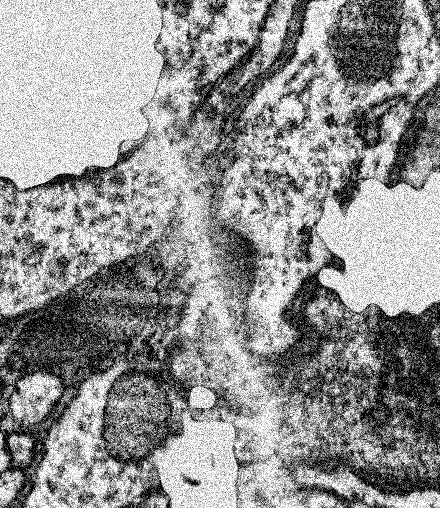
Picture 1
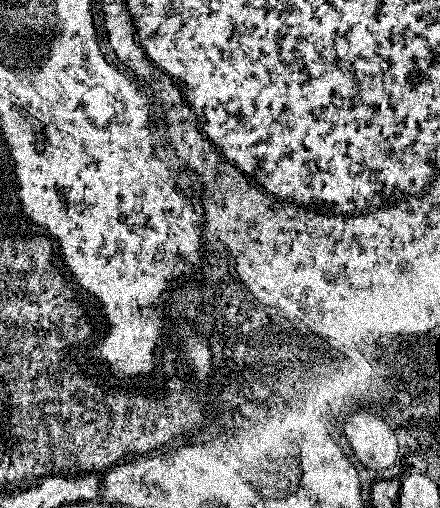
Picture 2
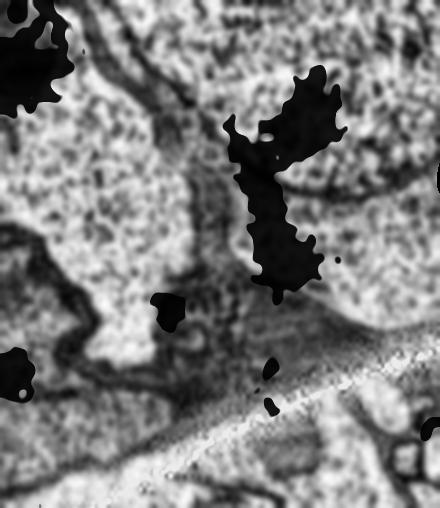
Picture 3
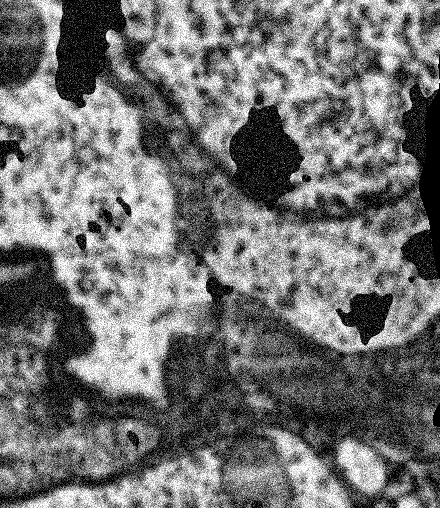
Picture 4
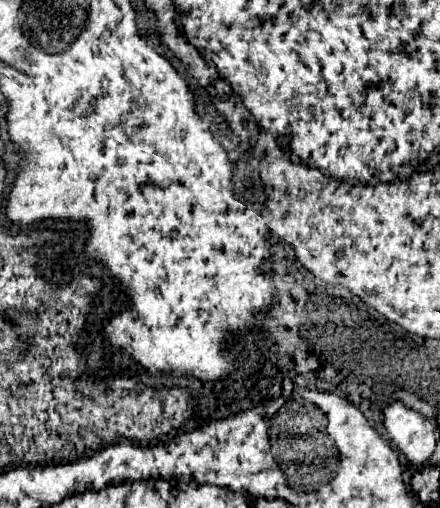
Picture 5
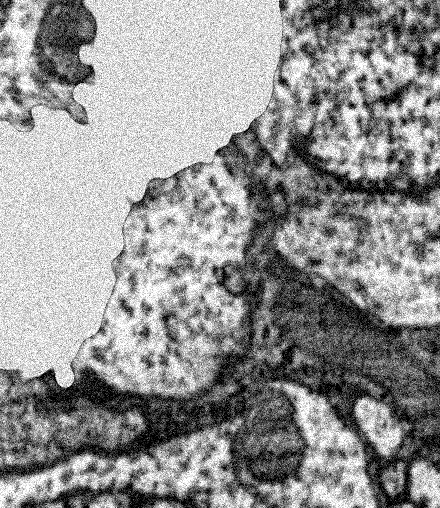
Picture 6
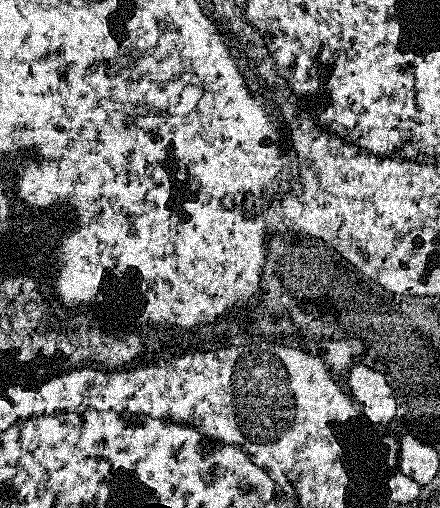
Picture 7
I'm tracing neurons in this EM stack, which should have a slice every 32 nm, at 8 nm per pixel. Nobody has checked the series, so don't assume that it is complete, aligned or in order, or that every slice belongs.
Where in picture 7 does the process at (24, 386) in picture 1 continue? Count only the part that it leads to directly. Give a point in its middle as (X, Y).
(368, 387)

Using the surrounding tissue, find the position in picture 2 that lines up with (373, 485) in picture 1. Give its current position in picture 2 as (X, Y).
(21, 494)

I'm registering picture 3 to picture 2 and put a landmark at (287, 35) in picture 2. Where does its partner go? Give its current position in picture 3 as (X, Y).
(280, 26)

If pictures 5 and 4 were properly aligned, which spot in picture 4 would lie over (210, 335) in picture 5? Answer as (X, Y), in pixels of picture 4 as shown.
(162, 372)

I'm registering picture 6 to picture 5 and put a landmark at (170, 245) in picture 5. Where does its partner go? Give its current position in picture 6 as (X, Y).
(140, 258)

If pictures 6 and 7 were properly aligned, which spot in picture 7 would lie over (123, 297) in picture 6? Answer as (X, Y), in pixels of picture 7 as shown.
(133, 217)

